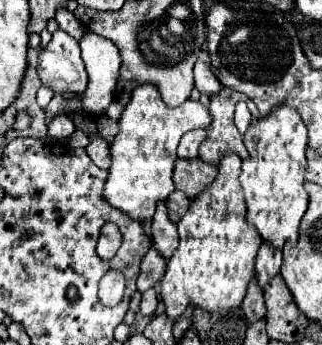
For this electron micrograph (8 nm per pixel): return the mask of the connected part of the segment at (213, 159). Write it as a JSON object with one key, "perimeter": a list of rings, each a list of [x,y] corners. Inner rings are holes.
{"perimeter":[[[223,89],[219,95],[211,97],[211,125],[207,127],[207,139],[199,147],[199,157],[211,165],[219,165],[221,157],[227,153],[235,153],[241,159],[247,159],[247,149],[243,145],[243,135],[237,131],[233,123],[233,113],[235,105],[239,101],[244,101],[252,115],[252,119],[259,118],[259,111],[253,101],[248,99],[243,93]]]}

